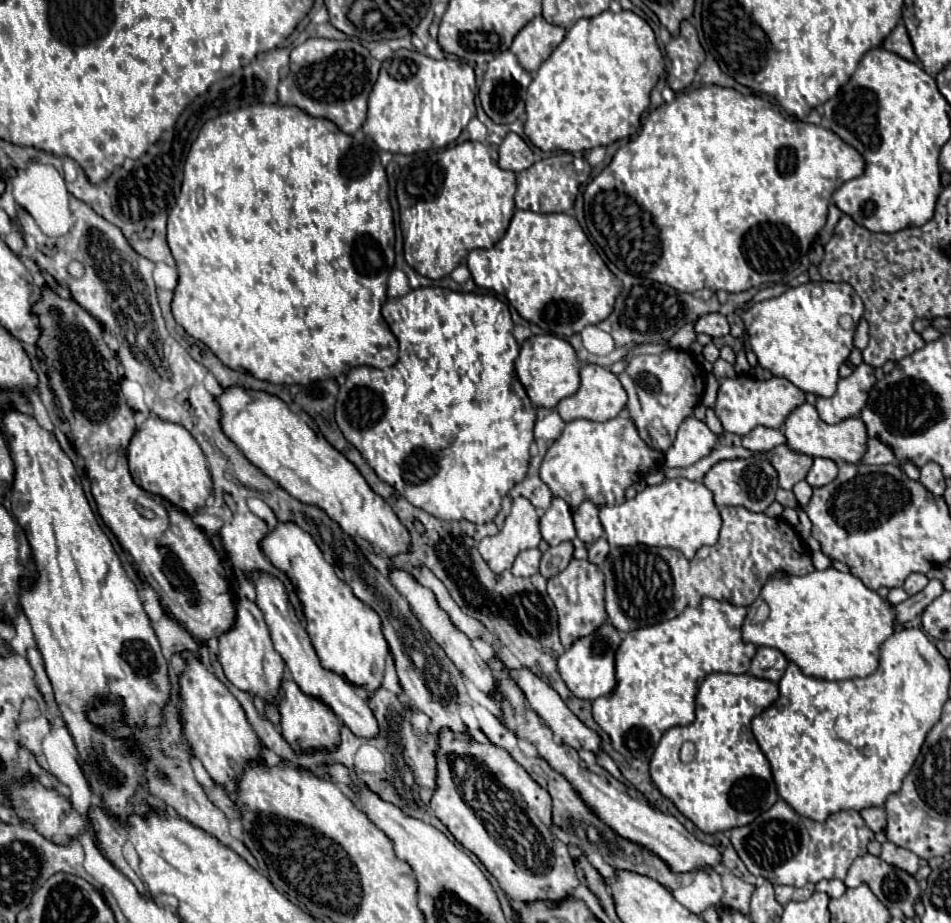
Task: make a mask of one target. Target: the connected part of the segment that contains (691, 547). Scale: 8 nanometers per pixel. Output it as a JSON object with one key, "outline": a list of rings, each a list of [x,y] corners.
{"outline":[[[683,477],[679,479],[667,479],[661,485],[653,485],[643,489],[641,493],[635,495],[635,499],[627,499],[621,505],[605,505],[599,509],[599,519],[605,529],[607,541],[611,545],[649,545],[649,547],[671,547],[683,551],[687,559],[693,559],[697,549],[705,545],[715,545],[721,529],[721,515],[719,509],[713,501],[713,493],[703,485],[695,481],[687,481]]]}

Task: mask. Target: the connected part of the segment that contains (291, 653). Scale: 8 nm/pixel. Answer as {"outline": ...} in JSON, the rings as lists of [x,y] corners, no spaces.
{"outline":[[[255,573],[251,577],[251,583],[253,583],[255,591],[257,591],[257,607],[263,611],[267,627],[271,631],[273,647],[283,657],[285,665],[289,667],[289,673],[291,673],[293,681],[297,681],[297,685],[301,685],[301,691],[309,693],[311,697],[321,697],[321,701],[325,701],[355,735],[359,735],[359,737],[377,737],[377,733],[379,733],[377,721],[375,721],[375,717],[373,717],[373,713],[371,713],[371,709],[369,709],[369,705],[365,701],[365,695],[353,683],[343,679],[341,675],[321,667],[319,657],[315,655],[315,649],[313,649],[311,641],[309,641],[309,635],[305,633],[303,625],[299,623],[281,581],[267,575],[267,573]]]}

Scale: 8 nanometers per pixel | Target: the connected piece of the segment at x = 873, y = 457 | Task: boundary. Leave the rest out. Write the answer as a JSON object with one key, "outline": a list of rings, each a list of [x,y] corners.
{"outline":[[[873,437],[867,443],[867,453],[861,459],[863,465],[883,465],[883,463],[895,463],[895,453],[889,445],[885,445],[881,439]]]}

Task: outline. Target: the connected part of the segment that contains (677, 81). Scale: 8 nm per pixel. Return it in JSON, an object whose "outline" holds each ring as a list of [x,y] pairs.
{"outline":[[[681,23],[681,35],[671,39],[665,45],[665,53],[671,59],[671,71],[667,75],[667,85],[679,93],[681,89],[689,87],[697,67],[705,61],[705,51],[699,43],[697,31],[691,23]]]}

